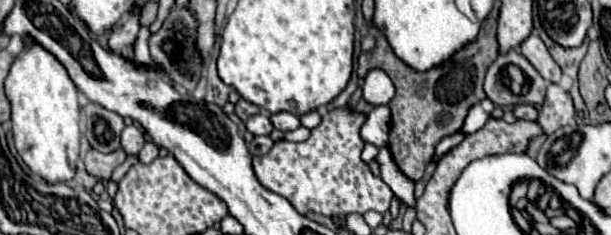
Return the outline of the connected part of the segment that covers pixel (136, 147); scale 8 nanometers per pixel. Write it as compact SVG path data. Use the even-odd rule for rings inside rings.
M130 125L130 127L124 127L122 131L122 149L128 153L128 155L138 155L140 149L144 145L144 135L138 127Z

